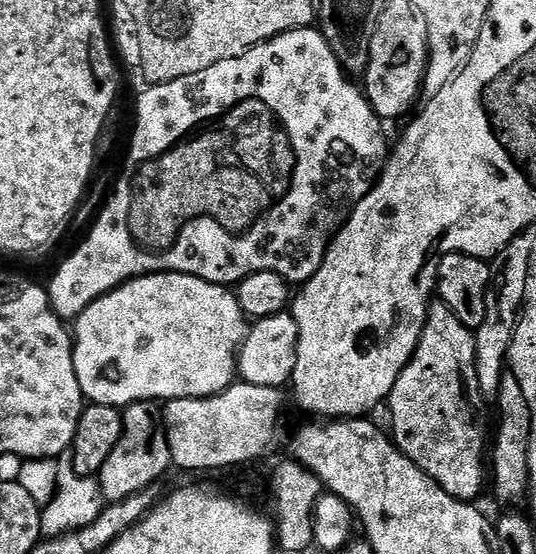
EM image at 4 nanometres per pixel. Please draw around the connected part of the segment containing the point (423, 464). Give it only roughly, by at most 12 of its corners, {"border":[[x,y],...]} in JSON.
{"border":[[439,300],[386,399],[450,496],[486,486],[476,335]]}

